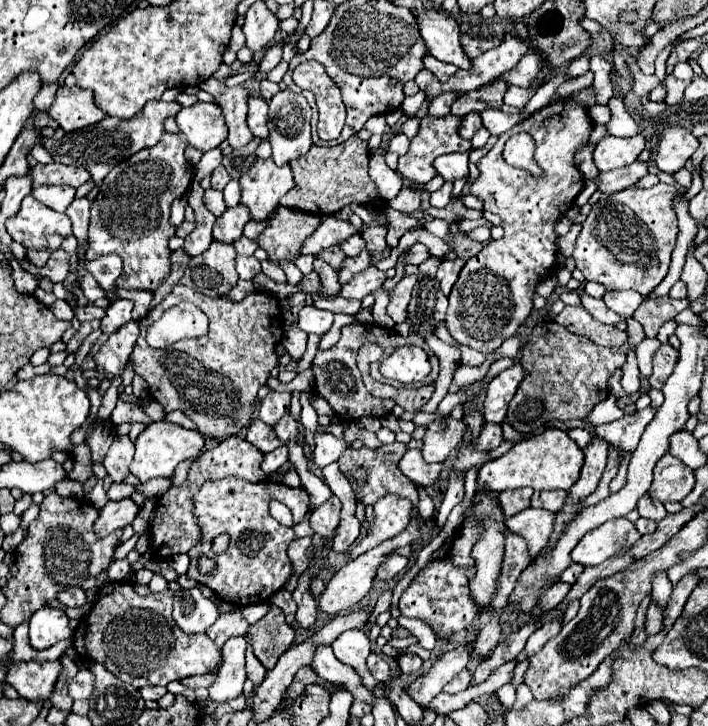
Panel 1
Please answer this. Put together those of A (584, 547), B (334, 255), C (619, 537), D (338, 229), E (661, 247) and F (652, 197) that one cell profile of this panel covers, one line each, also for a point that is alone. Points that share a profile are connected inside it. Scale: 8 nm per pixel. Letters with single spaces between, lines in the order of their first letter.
A C
B
D
E F

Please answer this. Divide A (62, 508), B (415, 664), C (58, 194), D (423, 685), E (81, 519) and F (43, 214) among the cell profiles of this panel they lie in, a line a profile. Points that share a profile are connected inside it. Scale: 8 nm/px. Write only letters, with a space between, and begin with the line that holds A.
A E
B
C
D
F

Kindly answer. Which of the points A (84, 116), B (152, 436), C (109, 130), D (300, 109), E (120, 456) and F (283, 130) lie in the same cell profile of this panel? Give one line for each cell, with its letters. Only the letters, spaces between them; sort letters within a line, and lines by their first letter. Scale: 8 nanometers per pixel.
A
B
C
D F
E

